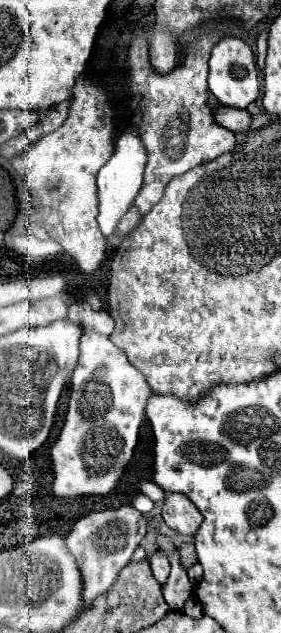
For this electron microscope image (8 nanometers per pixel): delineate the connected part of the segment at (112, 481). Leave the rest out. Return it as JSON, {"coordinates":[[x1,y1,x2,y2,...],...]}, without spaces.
{"coordinates":[[94,330,84,332,78,366,72,374,66,422,50,450,56,496,106,496,116,488,138,442,138,430,150,396,152,390,142,372,128,362,126,354,108,336]]}

